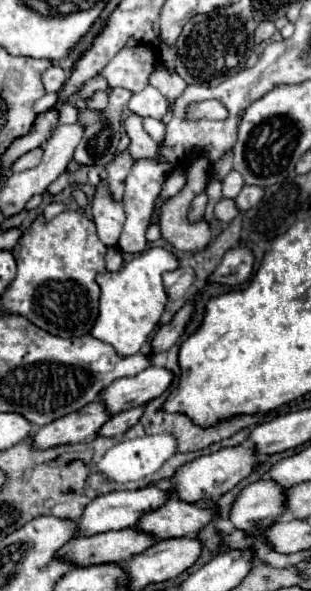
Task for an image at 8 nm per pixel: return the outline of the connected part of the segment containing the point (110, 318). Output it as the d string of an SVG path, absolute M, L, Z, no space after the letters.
M153 247L139 253L123 269L115 273L97 275L97 283L101 287L101 301L99 301L99 319L91 329L91 335L103 343L113 345L113 349L123 357L139 353L165 311L167 293L163 289L161 277L163 273L175 271L179 267L181 261L171 251L163 247Z

